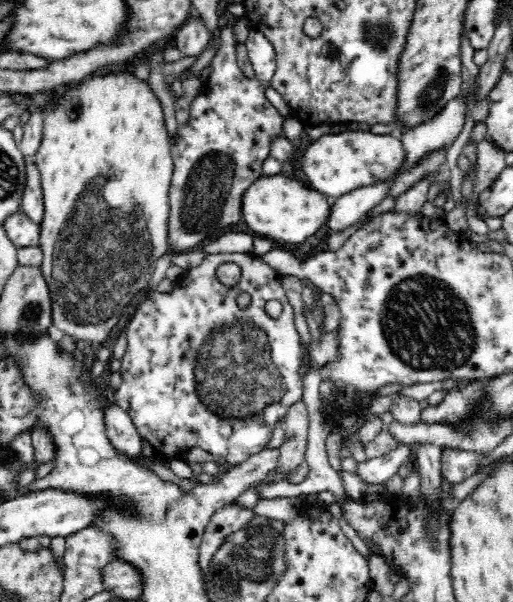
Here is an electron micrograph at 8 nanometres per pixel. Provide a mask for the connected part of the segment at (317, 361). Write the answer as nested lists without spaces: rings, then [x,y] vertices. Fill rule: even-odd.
[[[324,333],[319,340],[313,340],[305,346],[305,343],[300,341],[302,345],[301,366],[299,376],[304,381],[305,374],[313,367],[323,367],[327,363],[336,361],[339,358],[339,333]]]

